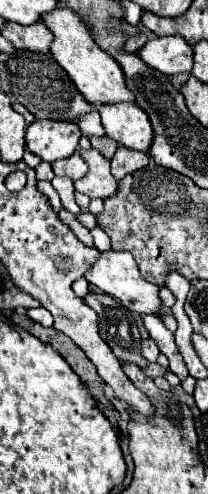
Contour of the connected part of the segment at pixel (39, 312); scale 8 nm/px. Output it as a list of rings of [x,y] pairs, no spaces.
[[[39,306],[39,308],[29,308],[29,310],[27,310],[27,316],[33,318],[35,322],[43,324],[43,326],[51,326],[51,324],[53,324],[53,318],[51,318],[49,312],[47,312],[45,308],[41,308],[41,306]]]

